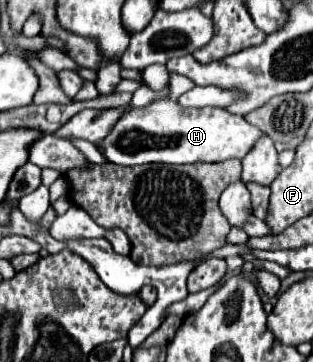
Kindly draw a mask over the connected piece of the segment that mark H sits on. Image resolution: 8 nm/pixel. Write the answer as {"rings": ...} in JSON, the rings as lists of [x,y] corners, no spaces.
{"rings":[[[178,74],[170,76],[170,94],[162,100],[154,100],[144,108],[128,108],[112,126],[108,136],[94,146],[106,156],[108,162],[120,166],[136,166],[136,164],[196,164],[196,162],[224,162],[230,158],[242,160],[260,140],[262,132],[256,126],[250,126],[242,116],[234,116],[222,108],[184,108],[178,104],[178,96],[190,90],[194,84]]]}

